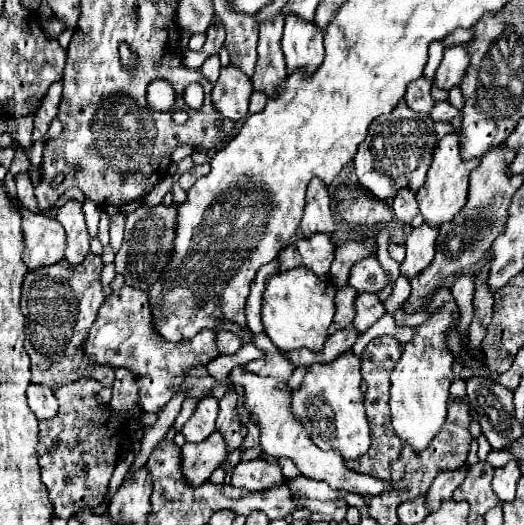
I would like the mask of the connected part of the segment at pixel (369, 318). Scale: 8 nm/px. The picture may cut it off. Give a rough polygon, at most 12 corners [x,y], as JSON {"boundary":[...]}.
{"boundary":[[359,294],[353,326],[359,334],[385,314],[377,294]]}

